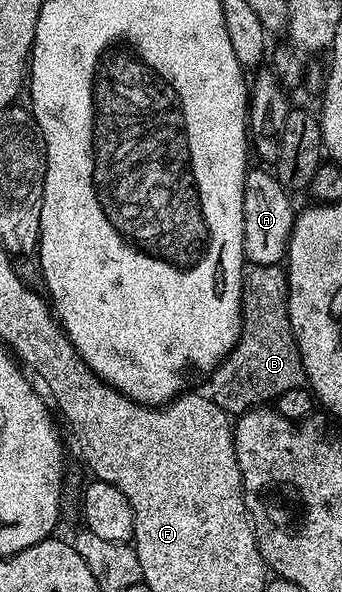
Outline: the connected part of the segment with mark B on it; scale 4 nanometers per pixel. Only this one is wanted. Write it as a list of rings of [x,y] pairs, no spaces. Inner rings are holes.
[[[250,264],[242,273],[242,329],[234,348],[210,373],[208,395],[220,410],[241,414],[277,401],[284,390],[306,384],[306,371],[288,318],[290,282],[285,267]]]

